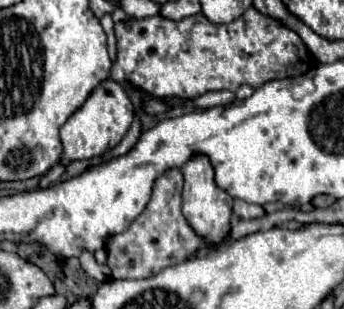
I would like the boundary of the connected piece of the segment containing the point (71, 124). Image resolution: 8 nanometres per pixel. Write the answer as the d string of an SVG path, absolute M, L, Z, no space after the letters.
M112 79L102 81L90 93L86 103L62 125L60 139L62 139L62 147L64 147L64 157L74 161L74 159L92 159L92 157L100 157L100 155L108 153L126 135L132 119L134 119L134 107L132 107L126 91L122 89L122 85L118 85Z

